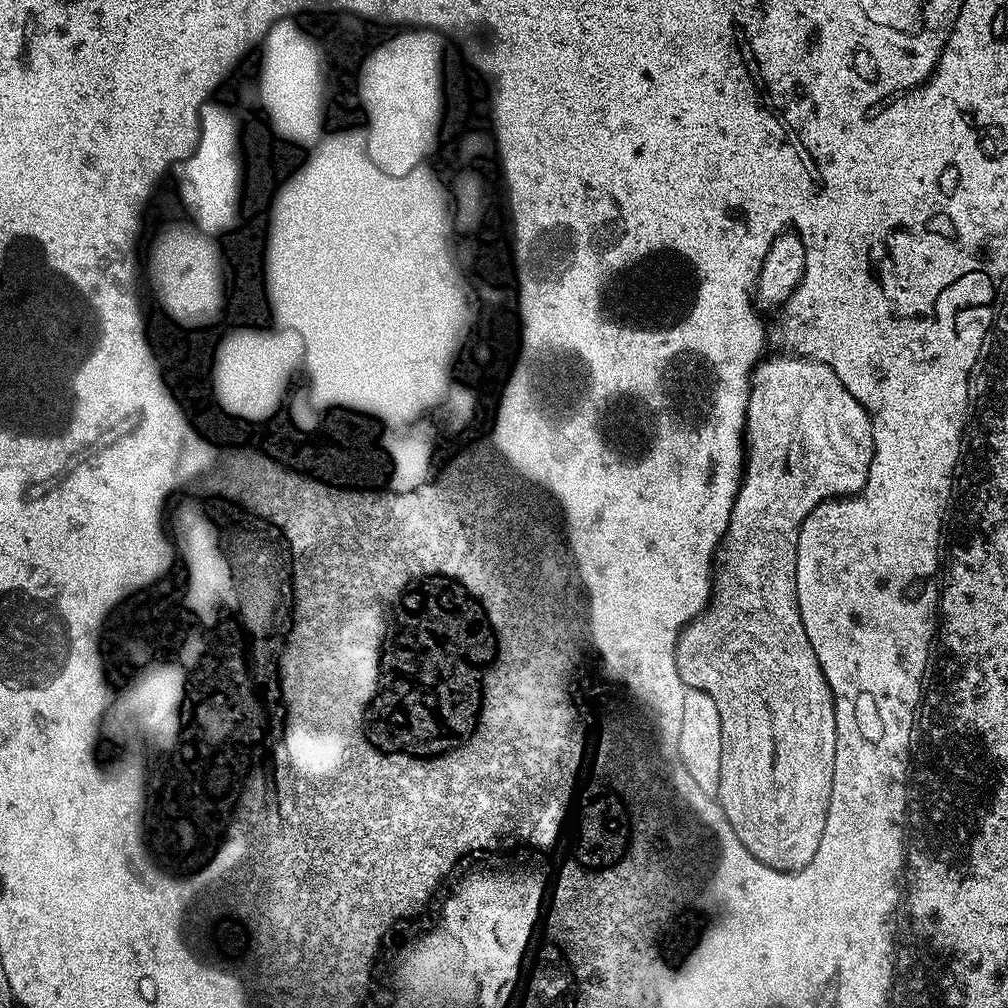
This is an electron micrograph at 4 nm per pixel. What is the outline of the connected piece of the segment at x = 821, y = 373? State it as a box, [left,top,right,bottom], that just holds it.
[674,354,874,874]

